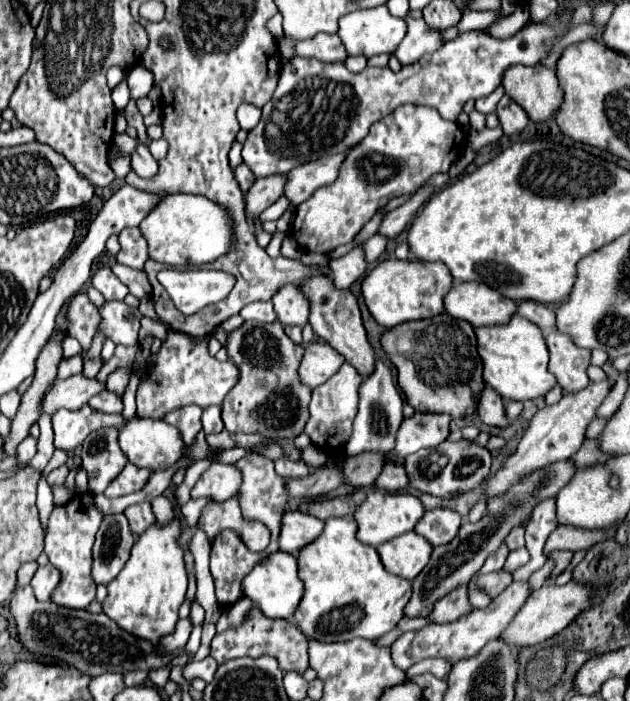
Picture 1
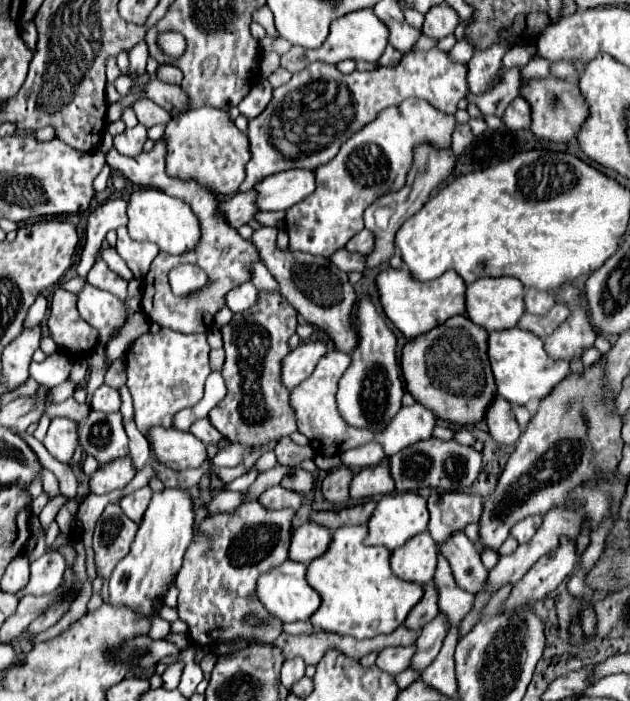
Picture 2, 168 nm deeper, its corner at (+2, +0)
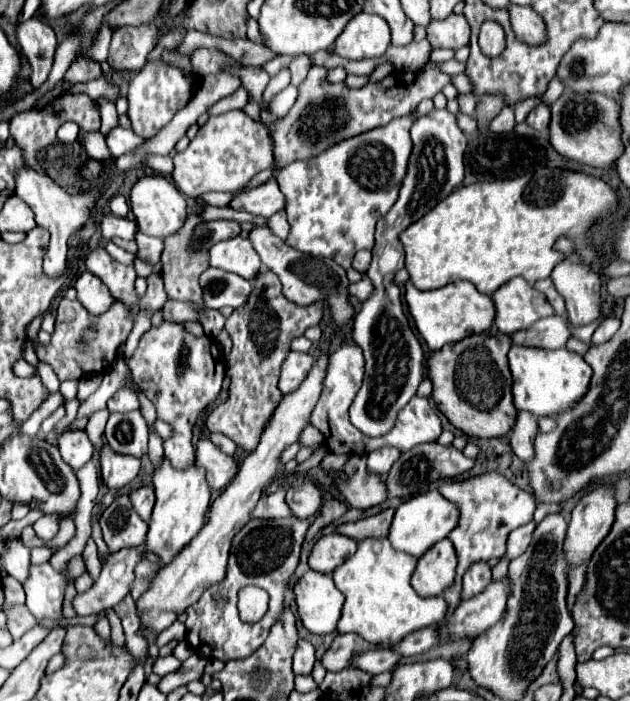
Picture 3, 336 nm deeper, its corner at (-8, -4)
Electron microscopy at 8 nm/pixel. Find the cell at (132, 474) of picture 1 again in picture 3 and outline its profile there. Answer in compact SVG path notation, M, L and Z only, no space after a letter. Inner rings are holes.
M110 445L102 447L98 461L100 461L102 481L112 491L128 485L138 475L138 469L140 469L140 459L130 457L130 455L120 455L120 453L112 451Z

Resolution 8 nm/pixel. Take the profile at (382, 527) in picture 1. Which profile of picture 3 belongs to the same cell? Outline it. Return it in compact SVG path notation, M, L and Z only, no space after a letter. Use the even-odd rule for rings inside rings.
M432 489L432 491L420 493L416 497L404 501L396 509L388 539L398 551L404 551L412 557L422 557L434 543L448 537L448 533L458 525L458 519L460 519L460 511L458 511L456 503L444 499L438 489Z

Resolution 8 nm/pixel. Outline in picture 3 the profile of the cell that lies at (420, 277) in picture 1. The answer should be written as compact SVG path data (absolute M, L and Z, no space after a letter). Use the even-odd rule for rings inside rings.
M456 281L436 291L418 291L412 287L412 283L406 283L406 303L414 317L414 323L426 341L428 349L438 351L448 343L458 343L470 335L480 335L494 325L496 307L492 297L480 293L472 283L468 281Z

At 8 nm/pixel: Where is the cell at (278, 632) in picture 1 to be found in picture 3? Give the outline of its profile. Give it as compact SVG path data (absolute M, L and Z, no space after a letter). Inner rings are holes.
M338 635L332 643L332 647L326 651L326 655L322 657L322 665L326 671L342 671L346 667L350 667L348 659L352 659L352 655L356 651L368 651L370 643L364 643L364 639L360 639L360 635Z

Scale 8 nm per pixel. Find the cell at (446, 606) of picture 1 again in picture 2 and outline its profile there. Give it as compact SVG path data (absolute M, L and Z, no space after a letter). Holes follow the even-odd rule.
M438 613L432 621L428 621L420 629L420 635L416 639L418 651L416 651L410 667L414 667L416 671L426 669L434 661L434 657L438 655L438 651L440 651L440 647L444 643L444 637L448 633L448 629L450 629L450 621L442 613Z

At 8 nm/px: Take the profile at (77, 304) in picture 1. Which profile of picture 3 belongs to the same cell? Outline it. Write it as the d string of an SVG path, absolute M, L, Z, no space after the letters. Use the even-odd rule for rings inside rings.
M62 299L56 309L56 329L50 343L36 345L36 355L42 363L48 363L60 381L82 379L84 375L104 373L116 359L118 347L132 331L132 309L122 301L114 301L102 315L90 315L80 301Z

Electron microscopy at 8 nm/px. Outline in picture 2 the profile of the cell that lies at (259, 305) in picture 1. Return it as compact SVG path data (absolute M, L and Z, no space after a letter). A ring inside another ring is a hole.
M244 283L242 287L236 287L228 295L228 307L232 313L244 313L250 307L254 307L258 301L258 289L252 283Z

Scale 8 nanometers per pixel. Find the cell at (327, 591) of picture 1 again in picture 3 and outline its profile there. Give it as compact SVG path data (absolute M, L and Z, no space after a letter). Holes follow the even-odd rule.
M364 539L358 543L358 551L340 565L332 579L336 587L344 593L346 603L342 609L342 617L338 623L340 633L364 633L360 635L372 645L388 645L398 643L408 633L436 625L446 617L448 603L444 597L424 599L420 597L412 585L412 573L416 569L418 559L412 555L404 555L404 551L396 551L388 539Z

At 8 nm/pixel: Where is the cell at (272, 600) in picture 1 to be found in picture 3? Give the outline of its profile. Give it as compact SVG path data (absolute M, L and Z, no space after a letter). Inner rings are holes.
M308 571L294 585L296 605L304 627L312 633L326 635L336 631L342 613L344 595L336 589L330 575Z

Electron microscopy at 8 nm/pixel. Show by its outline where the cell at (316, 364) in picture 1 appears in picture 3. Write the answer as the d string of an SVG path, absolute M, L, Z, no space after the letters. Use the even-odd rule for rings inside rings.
M292 351L282 365L278 389L282 393L292 393L296 387L300 387L300 383L306 379L308 371L312 369L314 361L316 361L316 357L312 353L294 353Z

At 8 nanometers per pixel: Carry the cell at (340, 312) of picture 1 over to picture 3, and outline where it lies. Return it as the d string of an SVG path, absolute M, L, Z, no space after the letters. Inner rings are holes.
M254 225L248 239L252 241L256 253L262 259L262 265L270 271L274 271L280 279L280 283L284 285L284 295L288 299L292 299L298 305L310 305L318 299L324 299L324 303L330 307L332 311L332 321L342 327L344 323L348 323L354 315L352 303L348 299L348 277L346 271L342 267L336 267L336 263L332 263L330 259L324 257L314 257L314 255L304 255L292 247L288 247L280 237L276 237L268 227L264 225Z

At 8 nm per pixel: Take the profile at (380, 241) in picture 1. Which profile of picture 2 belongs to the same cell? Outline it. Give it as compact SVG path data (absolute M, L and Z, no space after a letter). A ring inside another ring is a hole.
M346 249L336 251L330 261L334 261L342 271L350 273L350 271L364 271L366 269L366 257L360 253L350 253Z

